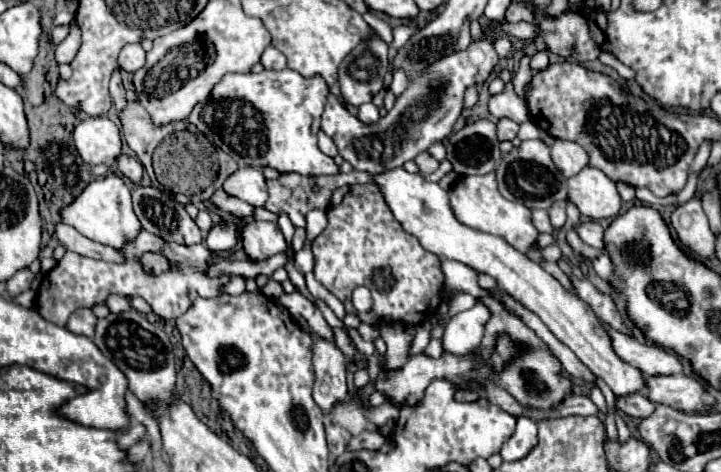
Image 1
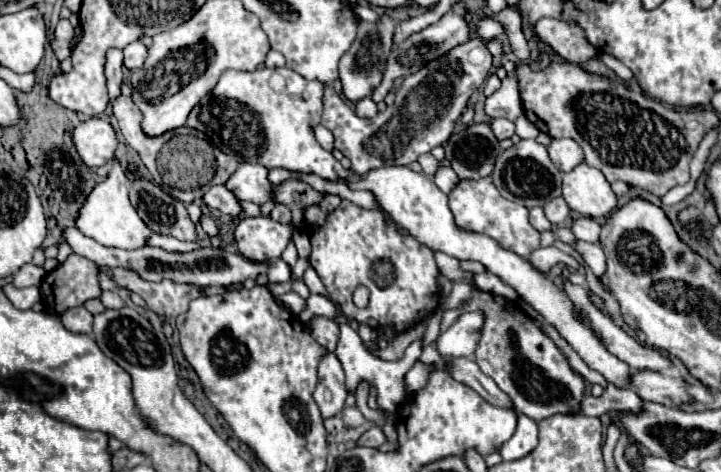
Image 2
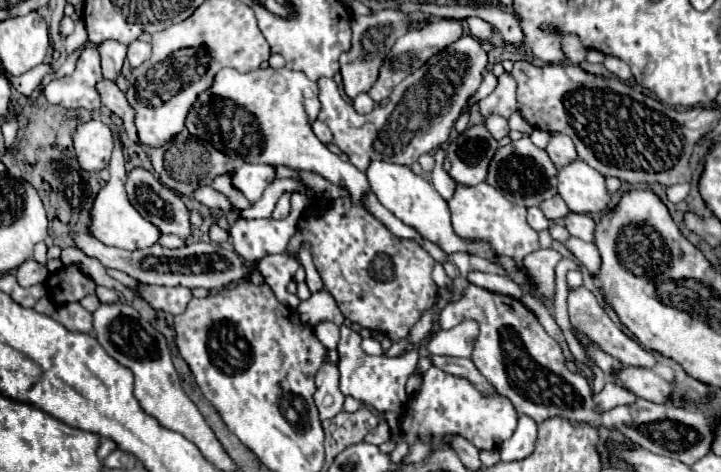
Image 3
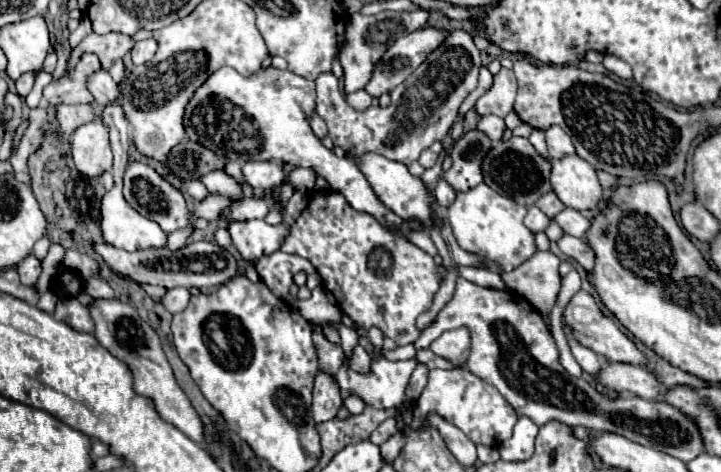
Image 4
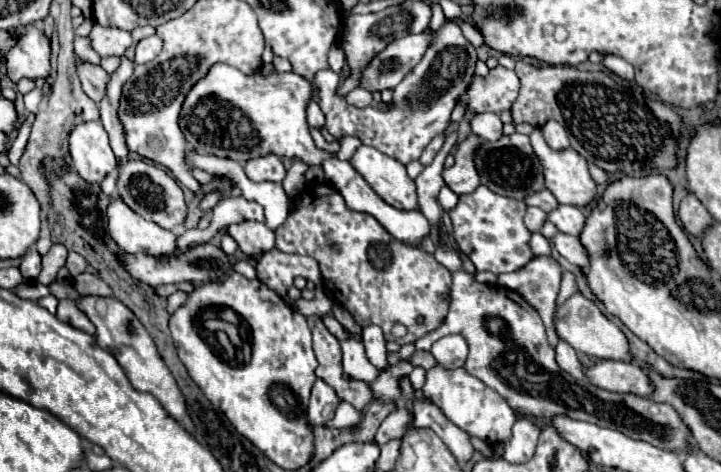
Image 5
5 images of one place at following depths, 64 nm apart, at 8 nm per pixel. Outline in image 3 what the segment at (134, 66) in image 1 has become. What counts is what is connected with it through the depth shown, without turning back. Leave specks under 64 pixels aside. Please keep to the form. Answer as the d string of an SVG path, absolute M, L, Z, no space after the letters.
M134 40L134 42L128 46L128 54L126 54L126 58L128 58L130 66L136 68L136 66L140 66L142 62L146 62L146 60L150 58L150 54L152 54L152 46L150 46L148 42Z

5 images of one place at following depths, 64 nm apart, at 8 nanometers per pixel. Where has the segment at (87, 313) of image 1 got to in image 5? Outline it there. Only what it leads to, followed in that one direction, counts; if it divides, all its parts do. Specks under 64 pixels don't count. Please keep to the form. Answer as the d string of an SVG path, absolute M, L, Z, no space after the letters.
M64 298L58 302L58 312L56 312L56 318L86 332L86 334L94 334L94 324L88 320L88 316L76 306L74 300L70 298Z

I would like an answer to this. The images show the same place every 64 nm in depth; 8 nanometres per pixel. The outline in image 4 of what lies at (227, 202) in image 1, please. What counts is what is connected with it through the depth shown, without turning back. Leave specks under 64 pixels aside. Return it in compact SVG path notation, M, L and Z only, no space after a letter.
M184 180L184 188L186 188L188 194L190 194L194 200L198 200L198 202L206 200L208 194L210 194L200 180Z

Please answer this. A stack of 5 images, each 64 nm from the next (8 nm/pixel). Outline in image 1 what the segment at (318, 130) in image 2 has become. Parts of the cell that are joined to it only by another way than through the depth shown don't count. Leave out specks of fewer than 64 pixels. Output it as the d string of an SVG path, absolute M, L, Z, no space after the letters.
M320 132L320 134L318 134L318 148L320 148L326 156L330 156L330 158L334 158L334 156L338 154L338 150L336 150L334 142L332 142L324 132Z

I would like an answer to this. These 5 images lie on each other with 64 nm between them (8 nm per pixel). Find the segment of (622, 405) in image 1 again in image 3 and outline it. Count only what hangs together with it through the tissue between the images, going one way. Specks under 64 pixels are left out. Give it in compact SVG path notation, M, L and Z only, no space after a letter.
M614 380L606 382L606 386L600 394L594 394L594 404L598 404L598 408L602 408L602 412L608 412L610 408L616 408L622 404L632 404L634 400L636 400L636 396Z

